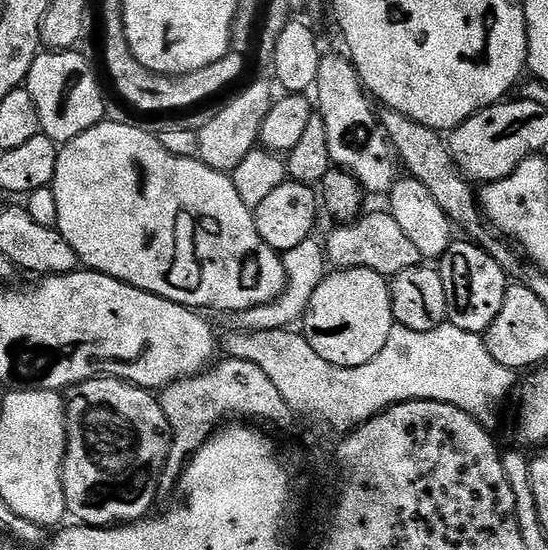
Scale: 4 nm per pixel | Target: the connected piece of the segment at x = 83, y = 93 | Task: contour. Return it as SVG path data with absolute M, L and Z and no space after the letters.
M78 49L47 50L40 52L29 68L25 88L37 104L39 129L57 144L71 142L89 128L104 121L107 106L103 103L103 90L91 62Z

